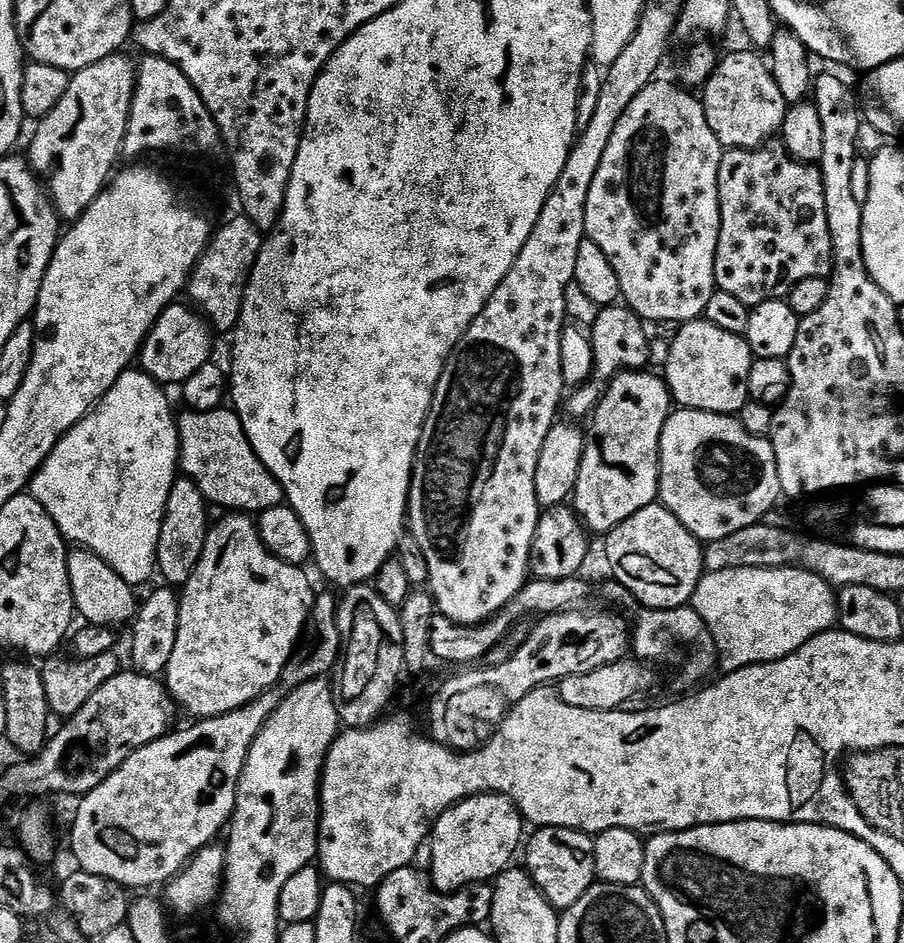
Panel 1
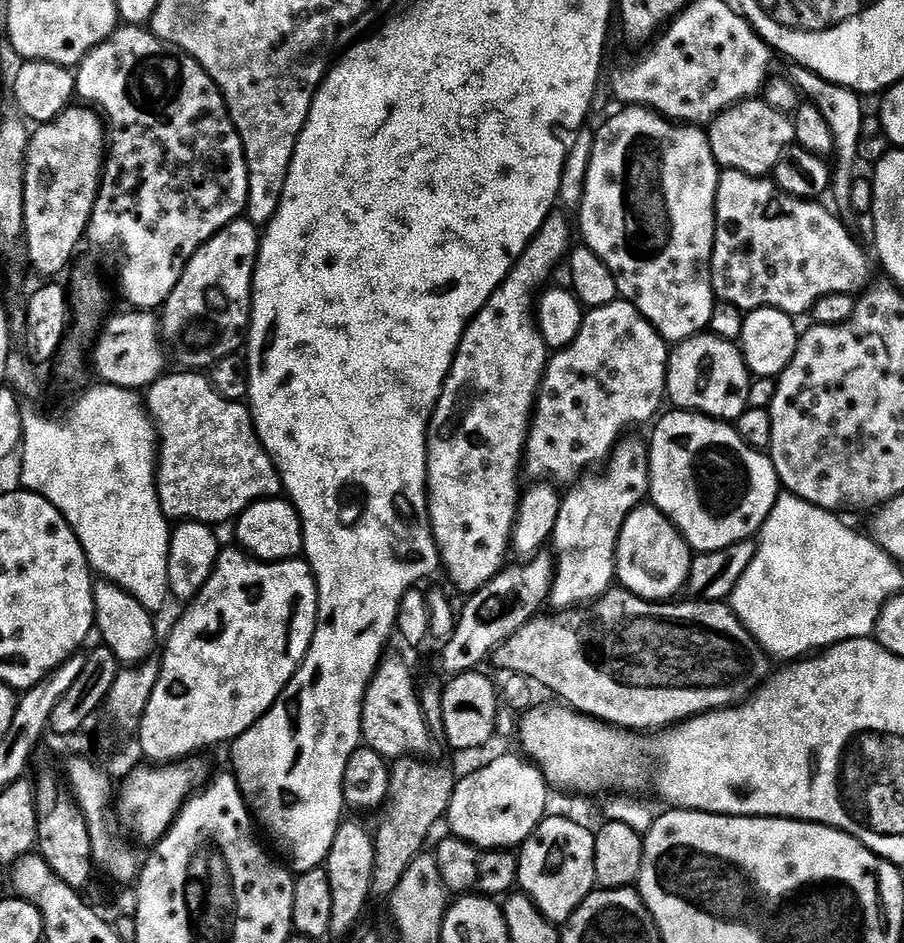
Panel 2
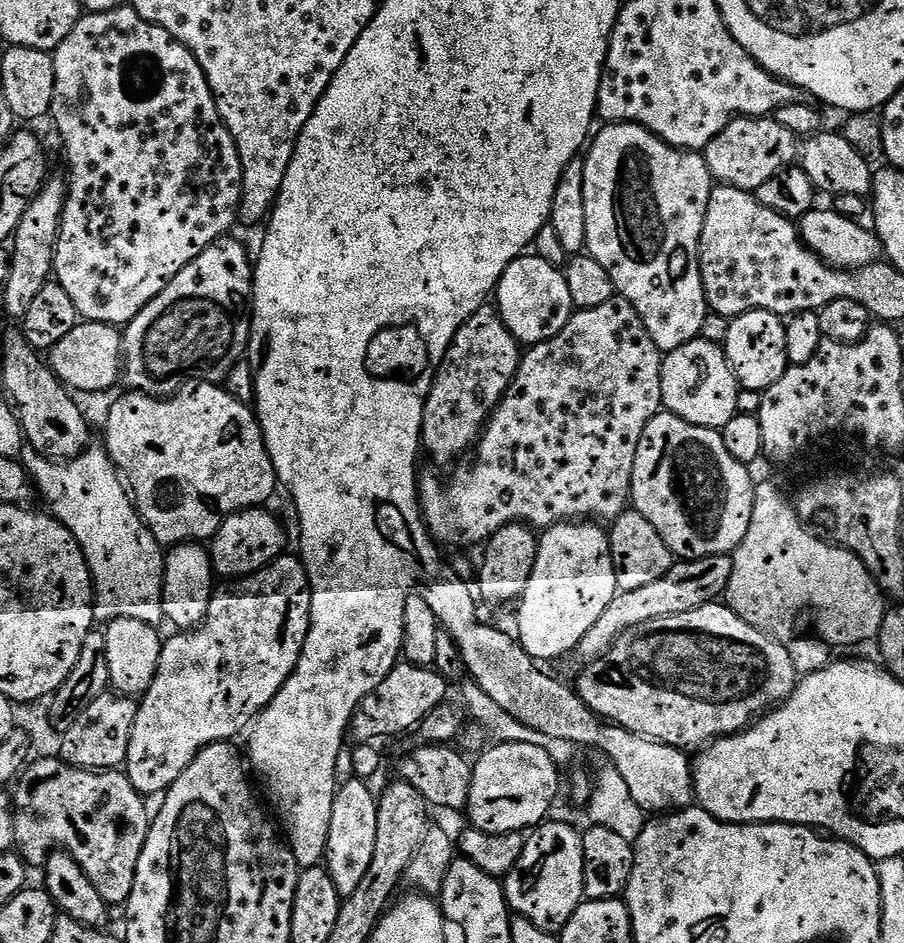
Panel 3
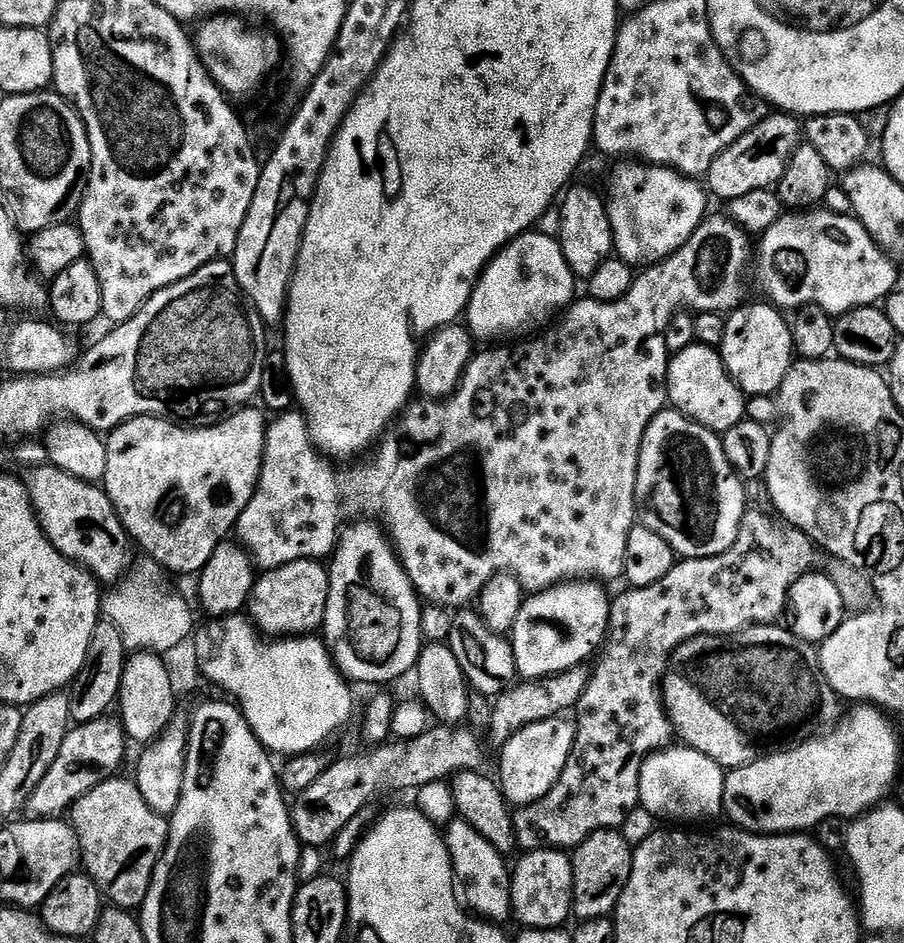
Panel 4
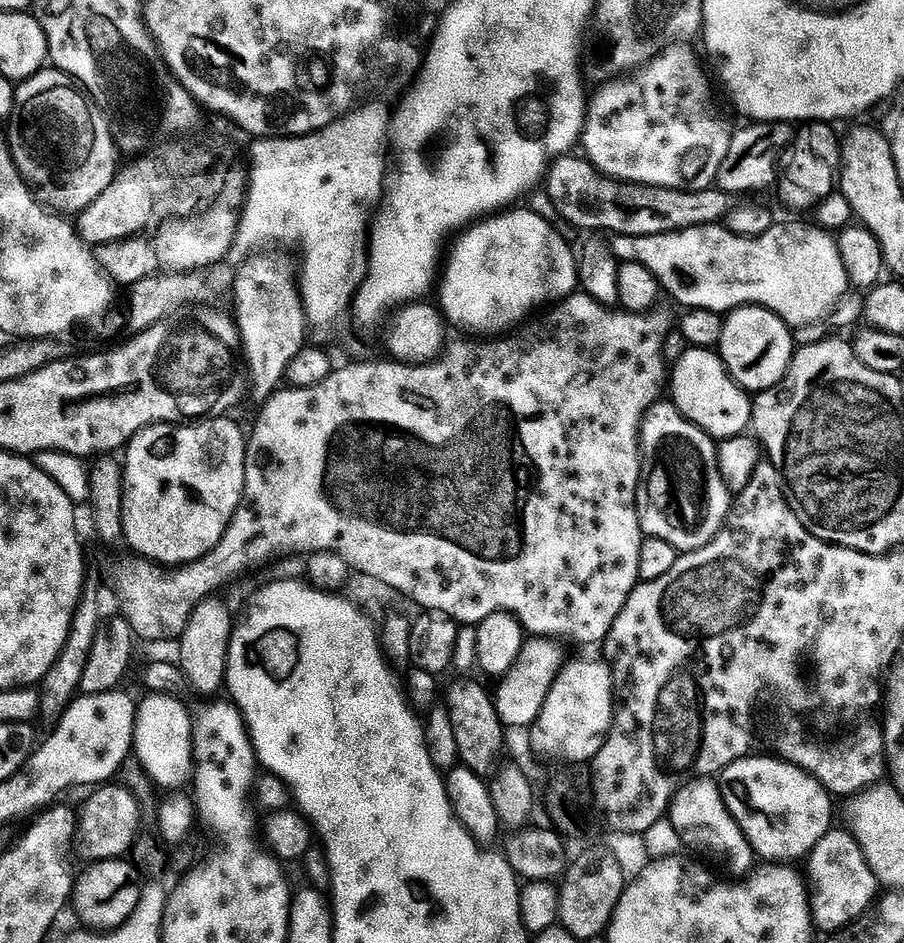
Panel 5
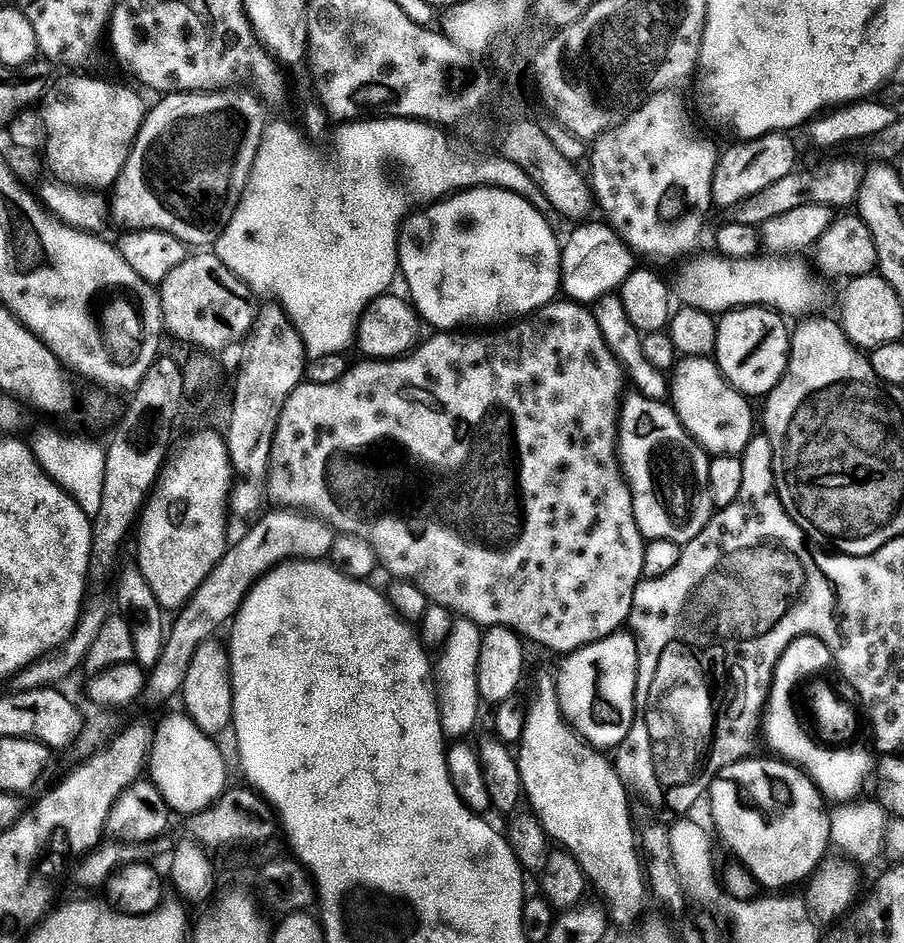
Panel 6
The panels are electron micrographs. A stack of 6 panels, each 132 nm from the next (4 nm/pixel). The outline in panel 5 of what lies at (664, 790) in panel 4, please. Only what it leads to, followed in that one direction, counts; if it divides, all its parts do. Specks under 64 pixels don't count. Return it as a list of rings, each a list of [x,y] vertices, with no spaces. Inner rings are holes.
[[[692,778],[684,789],[677,791],[670,801],[670,819],[676,831],[681,834],[700,832],[700,844],[708,851],[712,860],[728,867],[729,877],[744,878],[753,871],[754,853],[750,842],[744,837],[744,832],[738,822],[730,814],[720,785],[712,778]]]

